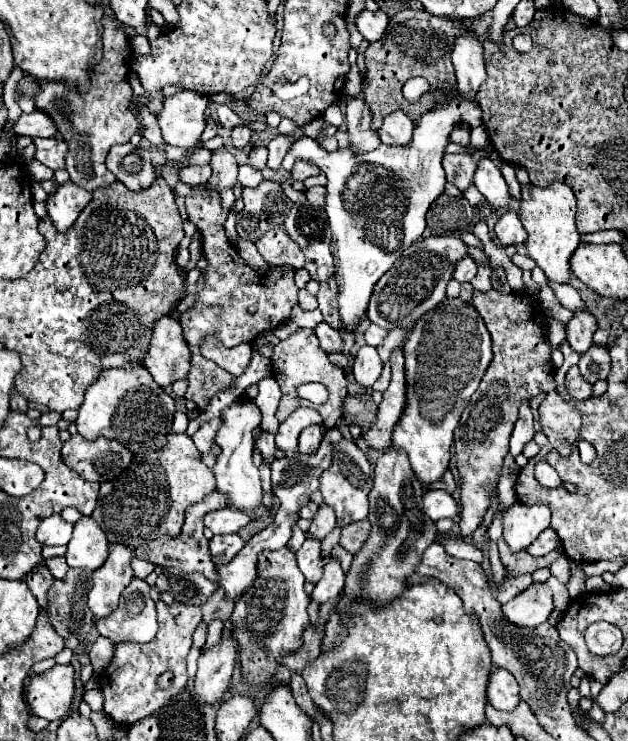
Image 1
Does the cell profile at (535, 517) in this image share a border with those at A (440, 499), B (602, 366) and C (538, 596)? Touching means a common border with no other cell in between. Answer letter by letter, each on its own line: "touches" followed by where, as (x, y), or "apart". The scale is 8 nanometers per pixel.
A: apart
B: apart
C: apart

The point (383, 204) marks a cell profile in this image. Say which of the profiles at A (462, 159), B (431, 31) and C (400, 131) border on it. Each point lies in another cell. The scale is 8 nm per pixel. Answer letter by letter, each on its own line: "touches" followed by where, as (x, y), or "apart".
A: touches (443, 168)
B: touches (447, 83)
C: touches (402, 145)

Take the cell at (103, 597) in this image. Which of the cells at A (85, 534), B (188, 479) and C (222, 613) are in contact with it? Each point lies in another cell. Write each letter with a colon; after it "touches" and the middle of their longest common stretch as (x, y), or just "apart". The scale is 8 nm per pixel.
A: touches (106, 558)
B: touches (123, 544)
C: apart

